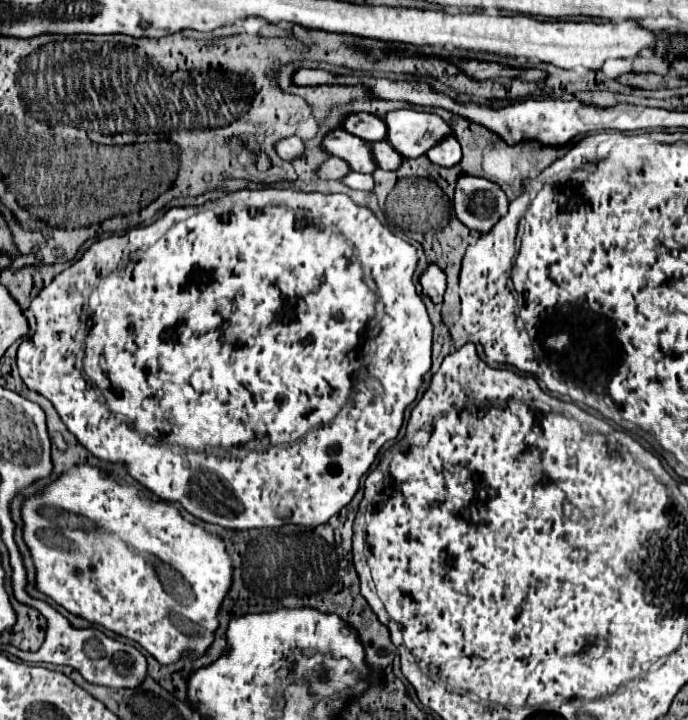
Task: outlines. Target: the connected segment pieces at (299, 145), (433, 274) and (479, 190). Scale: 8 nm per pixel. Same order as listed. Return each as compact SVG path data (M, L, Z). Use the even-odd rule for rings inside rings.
M294 135L294 137L286 137L286 139L280 139L280 141L274 145L274 151L278 153L280 159L292 161L294 157L302 155L304 143L302 143L302 139L298 139L296 135Z
M428 263L428 269L420 275L420 285L426 297L430 297L436 305L442 303L442 297L446 291L446 275L440 271L438 265Z
M464 175L456 181L454 215L468 229L486 233L502 215L506 215L506 211L508 199L496 183L470 175Z

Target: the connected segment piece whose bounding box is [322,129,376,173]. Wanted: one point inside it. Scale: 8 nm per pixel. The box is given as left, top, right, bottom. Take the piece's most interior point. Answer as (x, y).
(337, 142)

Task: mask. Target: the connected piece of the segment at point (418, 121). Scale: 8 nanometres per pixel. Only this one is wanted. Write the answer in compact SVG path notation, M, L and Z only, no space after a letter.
M396 109L384 117L386 141L406 159L424 155L434 143L450 135L450 127L434 113Z

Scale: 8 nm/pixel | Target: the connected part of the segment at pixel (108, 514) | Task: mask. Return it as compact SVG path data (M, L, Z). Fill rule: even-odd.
M74 465L58 475L56 481L50 481L36 495L22 501L20 517L24 523L22 537L36 569L34 587L40 593L54 599L72 615L142 645L162 665L176 663L182 657L196 661L208 651L218 629L220 605L232 587L234 571L226 545L216 533L184 519L172 503L152 501L136 487L122 485L112 473L96 465ZM152 559L176 569L190 585L194 597L176 599L166 593Z

